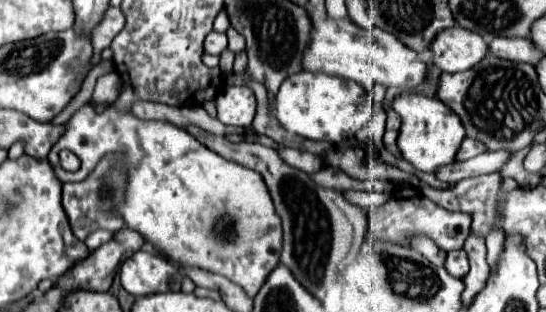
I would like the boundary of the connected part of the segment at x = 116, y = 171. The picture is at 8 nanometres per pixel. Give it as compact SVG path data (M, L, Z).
M105 155L97 163L95 171L91 171L91 175L83 179L83 183L63 183L63 207L77 239L85 241L85 237L95 229L109 229L111 233L115 233L125 225L119 215L111 215L111 207L115 207L115 203L123 203L123 183L125 175L121 155Z

